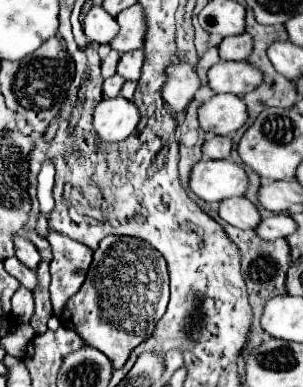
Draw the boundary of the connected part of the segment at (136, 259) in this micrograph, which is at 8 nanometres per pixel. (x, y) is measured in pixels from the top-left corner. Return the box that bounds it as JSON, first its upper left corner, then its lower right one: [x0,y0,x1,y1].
[61,235,169,369]

